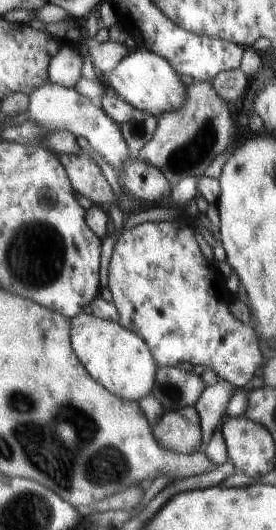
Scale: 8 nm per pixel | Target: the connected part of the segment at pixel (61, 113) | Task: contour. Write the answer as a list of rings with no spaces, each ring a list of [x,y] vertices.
[[[51,81],[42,86],[41,89],[35,90],[31,96],[31,104],[27,112],[29,120],[46,127],[47,131],[69,130],[76,137],[87,138],[96,152],[111,164],[115,172],[122,167],[122,164],[131,155],[123,138],[122,130],[110,117],[110,114],[107,114],[101,100],[91,100],[76,88],[70,89]]]

